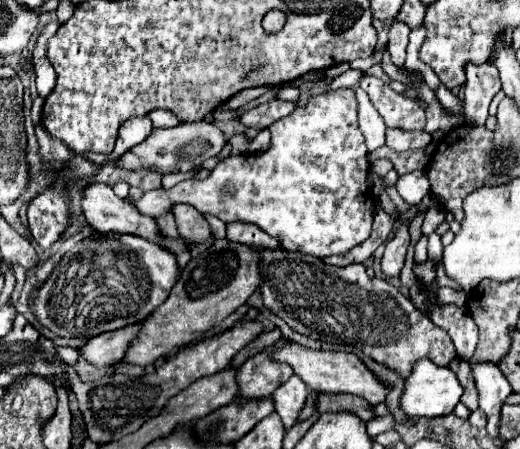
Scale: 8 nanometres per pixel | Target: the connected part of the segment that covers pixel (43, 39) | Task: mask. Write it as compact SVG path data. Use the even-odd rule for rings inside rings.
M50 22L50 24L42 30L42 34L40 34L40 38L37 39L33 51L36 89L42 98L46 98L46 96L52 92L52 88L56 86L56 73L48 60L48 56L46 56L46 44L48 44L48 36L54 36L58 28L60 28L58 22Z

